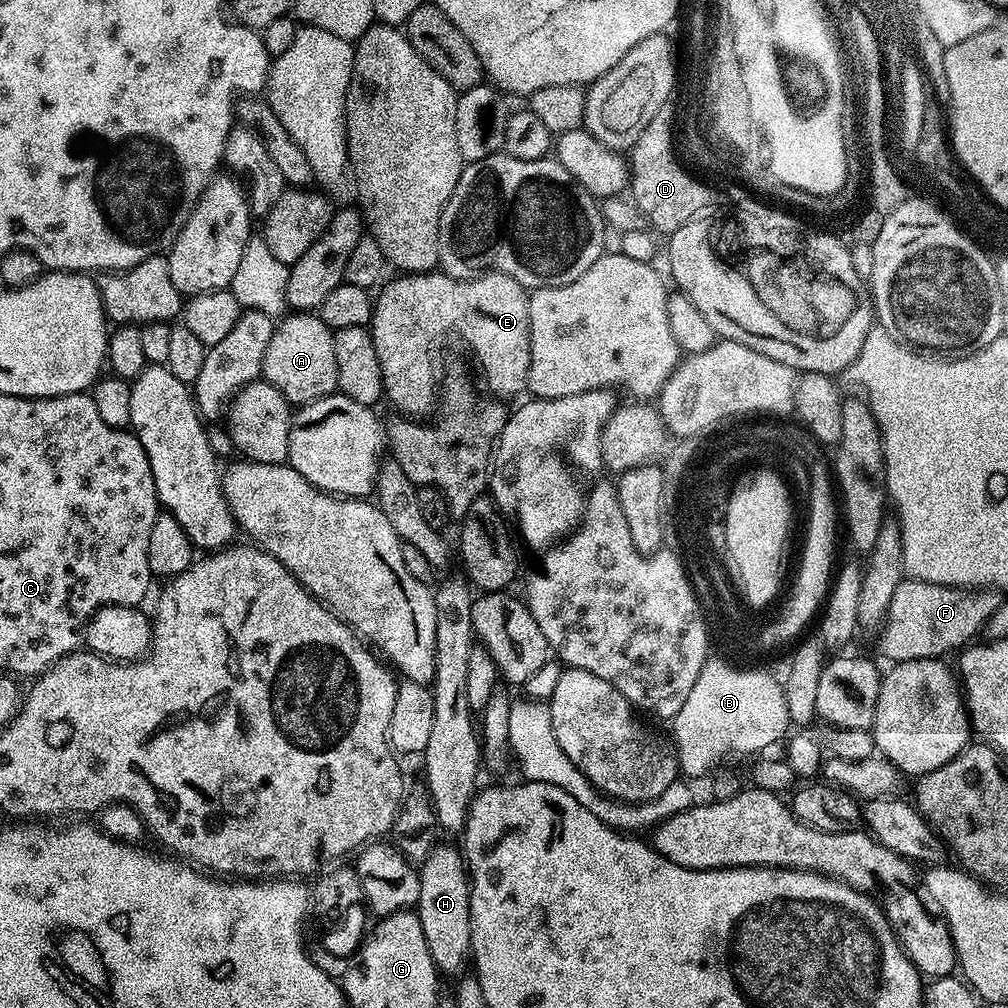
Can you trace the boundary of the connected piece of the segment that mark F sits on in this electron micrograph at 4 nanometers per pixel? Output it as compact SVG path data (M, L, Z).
M915 578L901 580L898 590L894 590L886 624L886 632L892 635L888 640L889 661L944 658L947 652L971 645L975 636L987 629L1001 601L1001 593L996 590L951 588Z

